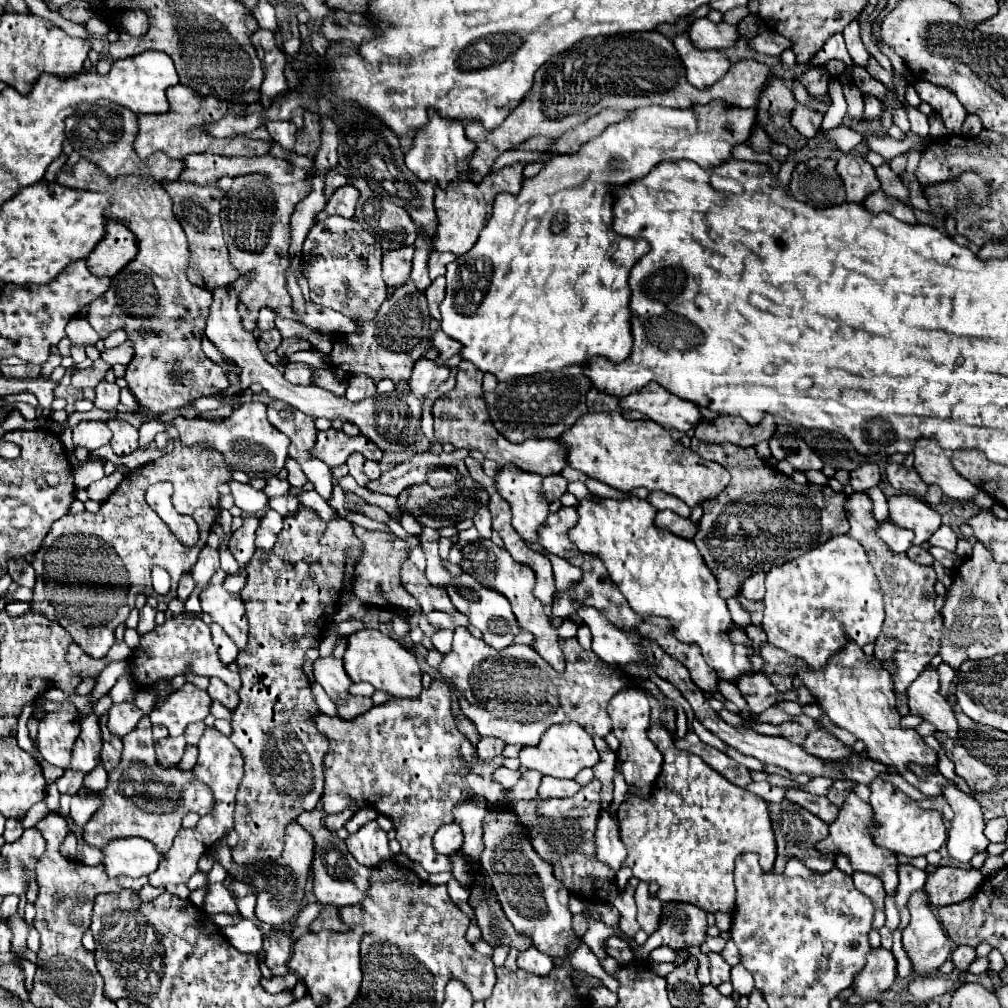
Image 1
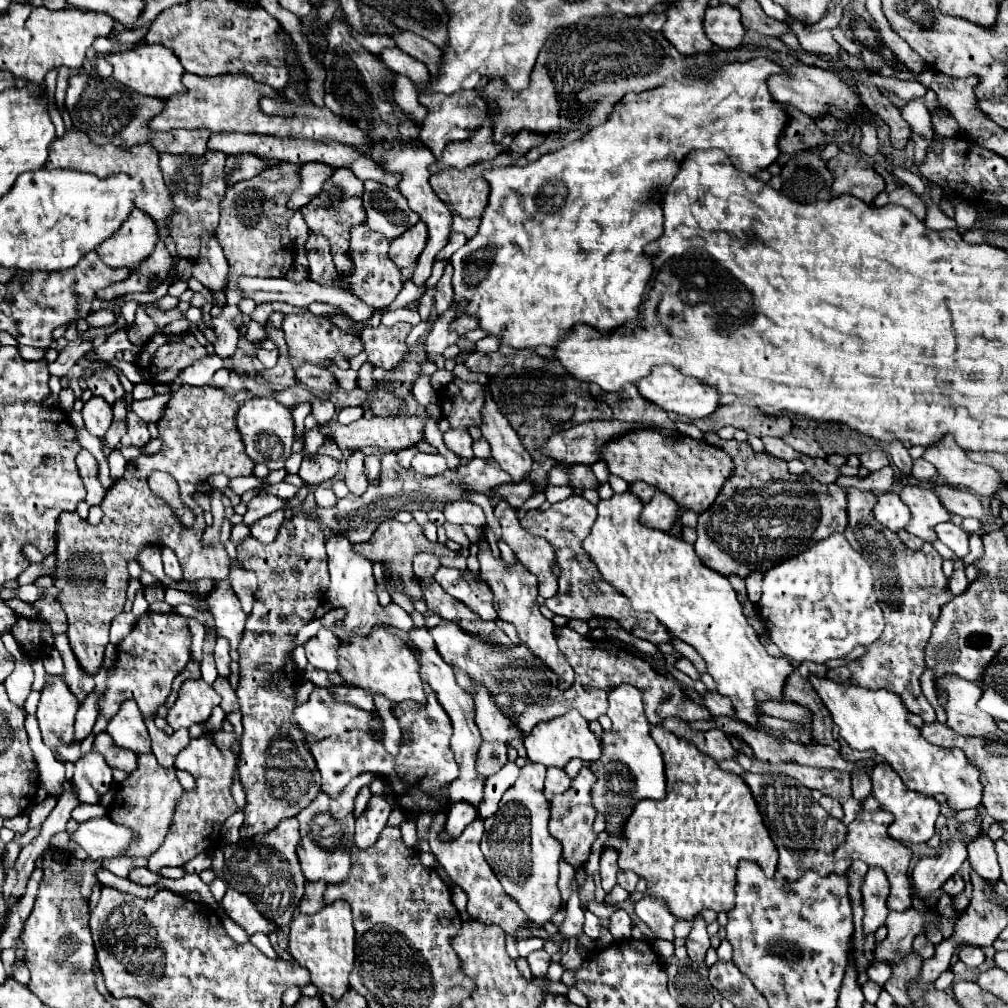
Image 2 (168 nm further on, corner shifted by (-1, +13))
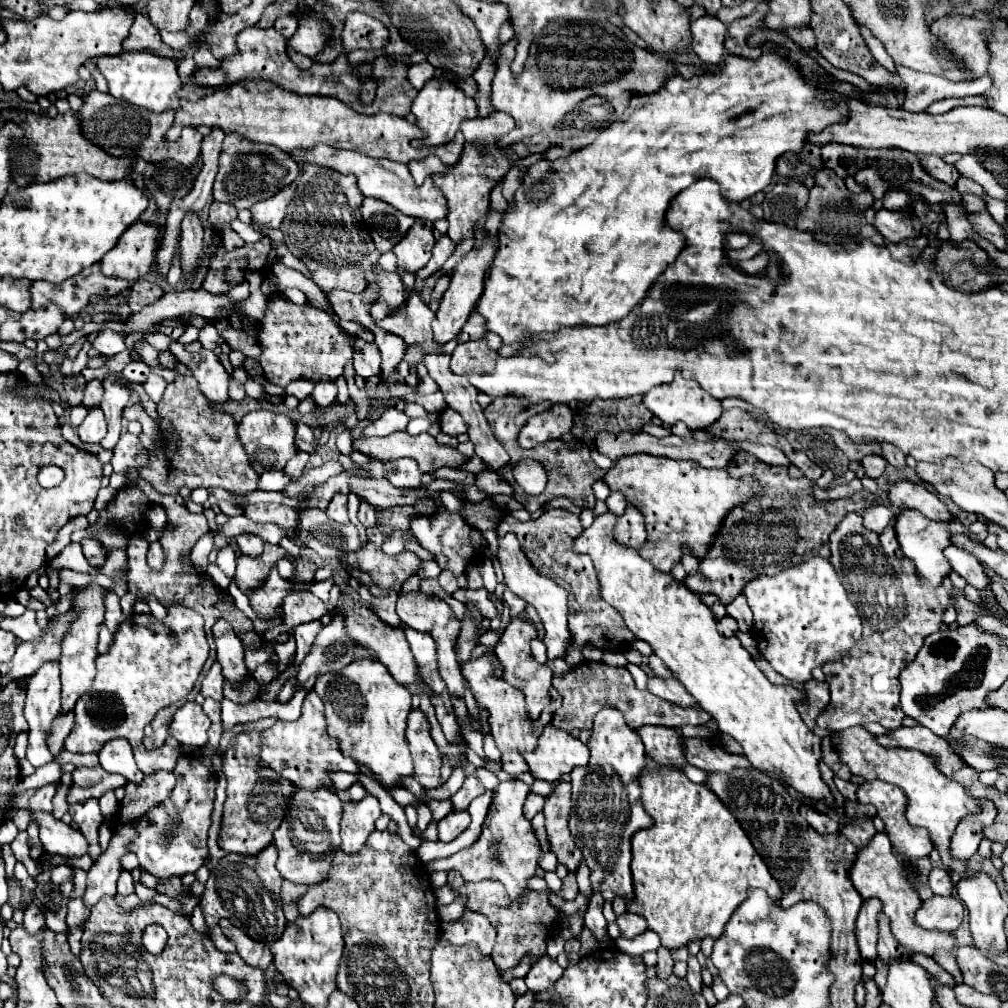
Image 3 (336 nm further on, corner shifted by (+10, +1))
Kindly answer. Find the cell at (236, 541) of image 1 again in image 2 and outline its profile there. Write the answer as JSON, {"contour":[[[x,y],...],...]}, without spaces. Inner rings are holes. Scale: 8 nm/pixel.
{"contour":[[[259,493],[255,495],[249,505],[247,505],[247,513],[243,515],[243,521],[245,525],[253,525],[257,519],[261,517],[267,517],[279,509],[285,509],[287,507],[287,499],[281,499],[281,497],[275,497],[271,493]]]}

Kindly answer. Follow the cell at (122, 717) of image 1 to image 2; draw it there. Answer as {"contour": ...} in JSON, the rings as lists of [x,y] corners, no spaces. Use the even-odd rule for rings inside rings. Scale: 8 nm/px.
{"contour":[[[125,701],[121,705],[119,713],[109,721],[107,733],[121,749],[129,749],[133,753],[151,753],[151,741],[143,715],[133,701]]]}

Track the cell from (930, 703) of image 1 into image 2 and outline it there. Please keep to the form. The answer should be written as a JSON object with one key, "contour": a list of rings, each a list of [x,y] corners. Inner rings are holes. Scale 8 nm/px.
{"contour":[[[947,675],[939,681],[939,689],[947,695],[945,713],[947,713],[947,725],[951,729],[955,729],[961,735],[973,735],[973,737],[1005,735],[991,715],[977,709],[977,699],[981,699],[981,687],[977,683],[959,677],[955,679],[955,675]]]}

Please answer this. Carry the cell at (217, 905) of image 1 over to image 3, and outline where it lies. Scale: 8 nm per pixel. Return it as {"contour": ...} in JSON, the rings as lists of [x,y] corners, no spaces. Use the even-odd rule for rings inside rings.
{"contour":[[[220,919],[218,925],[220,925],[220,929],[224,931],[224,935],[236,943],[236,953],[238,953],[248,965],[268,969],[268,965],[270,965],[270,961],[272,961],[272,951],[270,951],[268,945],[264,945],[264,943],[260,943],[260,941],[254,941],[254,939],[248,937],[242,929],[234,927],[228,919]]]}

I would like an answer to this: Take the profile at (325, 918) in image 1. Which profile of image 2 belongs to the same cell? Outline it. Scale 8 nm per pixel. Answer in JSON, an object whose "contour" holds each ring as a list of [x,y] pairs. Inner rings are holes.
{"contour":[[[307,881],[305,883],[305,895],[299,903],[301,913],[317,913],[319,909],[323,909],[323,905],[325,905],[323,903],[325,887],[327,887],[327,883],[323,883],[323,881],[315,881],[315,883]]]}

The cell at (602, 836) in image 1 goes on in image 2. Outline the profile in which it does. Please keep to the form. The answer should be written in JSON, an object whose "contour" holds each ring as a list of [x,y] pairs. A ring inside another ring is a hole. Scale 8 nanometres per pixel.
{"contour":[[[605,849],[601,853],[601,869],[599,871],[601,871],[601,887],[605,893],[609,893],[617,883],[617,871],[619,871],[617,857],[619,857],[619,853],[615,849]]]}

